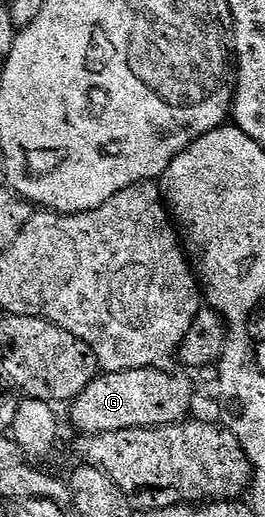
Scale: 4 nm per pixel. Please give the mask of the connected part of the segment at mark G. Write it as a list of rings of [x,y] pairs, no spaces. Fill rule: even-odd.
[[[155,367],[98,375],[72,400],[70,422],[89,438],[119,430],[162,428],[164,424],[182,423],[193,408],[193,384],[185,376],[161,371],[160,367]]]

